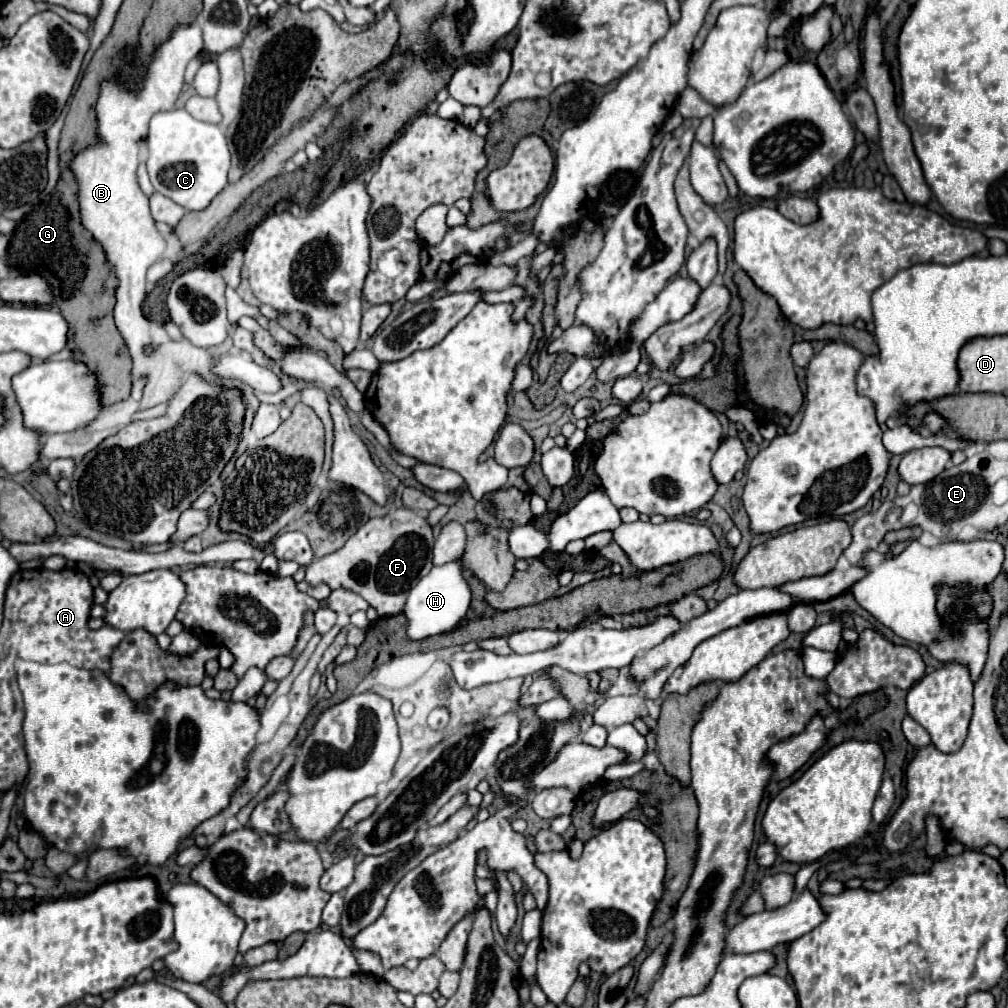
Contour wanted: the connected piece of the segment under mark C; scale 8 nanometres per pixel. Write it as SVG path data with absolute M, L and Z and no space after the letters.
M185 108L159 112L151 118L147 134L147 172L153 188L183 206L185 210L203 210L225 188L231 164L231 152L225 132L217 124L191 118Z

